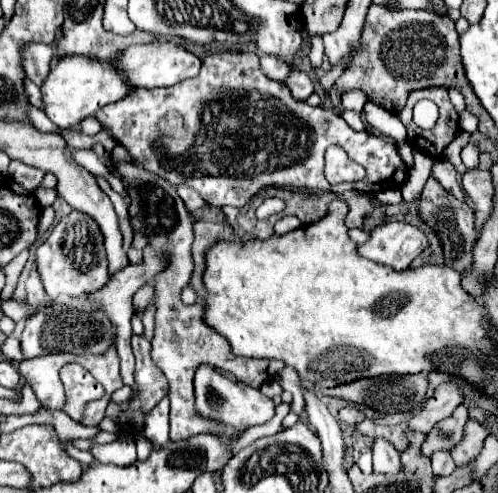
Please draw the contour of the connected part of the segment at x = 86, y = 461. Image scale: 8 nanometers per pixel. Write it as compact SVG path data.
M67 443L67 453L69 453L73 459L77 459L83 467L89 467L89 465L95 463L95 459L93 459L93 455L91 455L89 451L79 451L79 449L75 449L71 443Z

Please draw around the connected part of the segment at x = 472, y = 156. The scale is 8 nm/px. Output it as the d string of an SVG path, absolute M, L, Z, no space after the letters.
M472 143L467 144L461 151L461 159L468 169L477 167L479 164L480 152Z

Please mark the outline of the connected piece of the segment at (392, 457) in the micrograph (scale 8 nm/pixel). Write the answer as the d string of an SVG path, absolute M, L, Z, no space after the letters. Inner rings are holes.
M375 439L373 447L373 471L375 473L397 473L399 471L399 451L387 439Z

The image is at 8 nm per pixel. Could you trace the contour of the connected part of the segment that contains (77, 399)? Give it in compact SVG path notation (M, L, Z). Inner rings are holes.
M77 363L65 365L61 369L61 381L67 393L65 413L75 421L79 421L83 405L87 405L87 401L103 397L103 387L99 385L99 381L85 367Z

